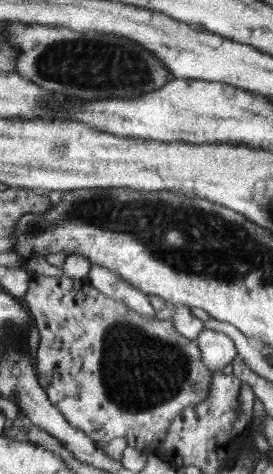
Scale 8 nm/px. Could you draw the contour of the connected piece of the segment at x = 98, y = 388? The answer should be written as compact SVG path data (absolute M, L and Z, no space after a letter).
M35 275L28 284L28 289L22 298L28 312L34 318L35 325L39 331L39 346L37 349L37 366L39 378L38 381L45 388L46 394L55 406L65 415L67 422L71 426L82 430L89 438L92 438L96 445L101 447L107 446L113 438L131 438L131 444L135 442L143 442L145 444L157 444L159 440L164 440L167 430L174 418L182 412L186 406L198 405L204 401L210 393L210 384L213 380L213 372L209 370L202 362L202 351L200 350L196 340L191 341L179 334L175 329L173 322L160 320L155 317L145 317L132 308L127 306L127 301L118 301L115 298L108 297L96 288L93 288L87 278L73 279L68 276L45 276Z

